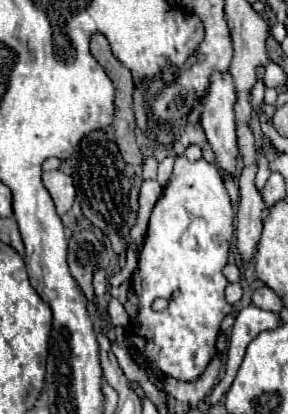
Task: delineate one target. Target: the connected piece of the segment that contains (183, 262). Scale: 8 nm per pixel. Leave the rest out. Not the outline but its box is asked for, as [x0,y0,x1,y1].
[129,156,233,382]

